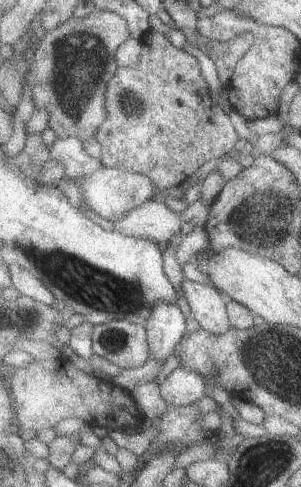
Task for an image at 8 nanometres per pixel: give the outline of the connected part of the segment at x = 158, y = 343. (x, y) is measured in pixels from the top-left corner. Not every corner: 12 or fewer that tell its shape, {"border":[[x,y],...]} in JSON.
{"border":[[162,301],[146,321],[152,357],[172,360],[186,336],[178,304]]}

